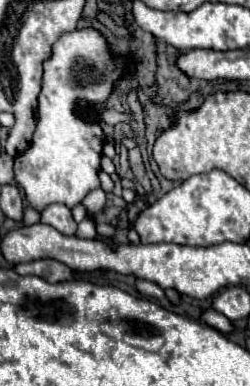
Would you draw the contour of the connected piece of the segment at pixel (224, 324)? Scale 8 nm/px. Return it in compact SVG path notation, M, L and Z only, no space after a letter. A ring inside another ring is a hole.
M213 309L204 311L200 320L223 333L228 333L233 330L231 321Z

